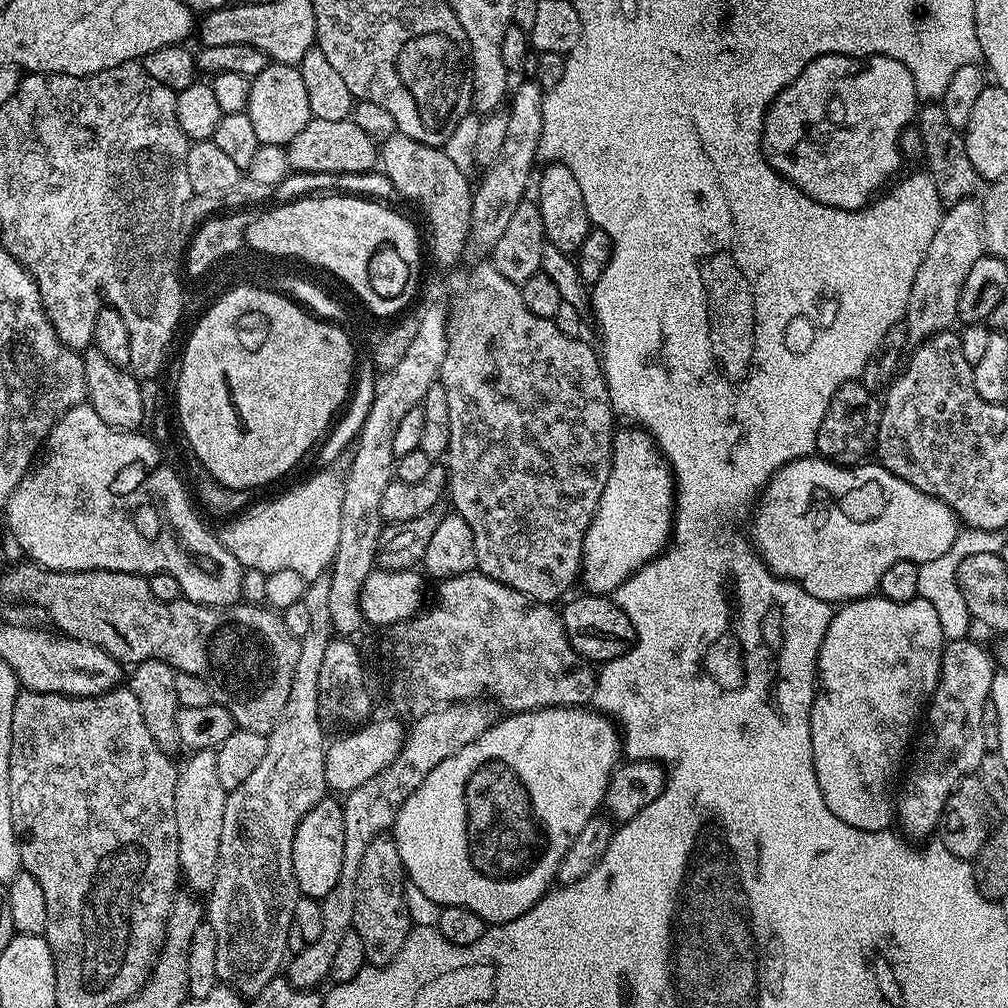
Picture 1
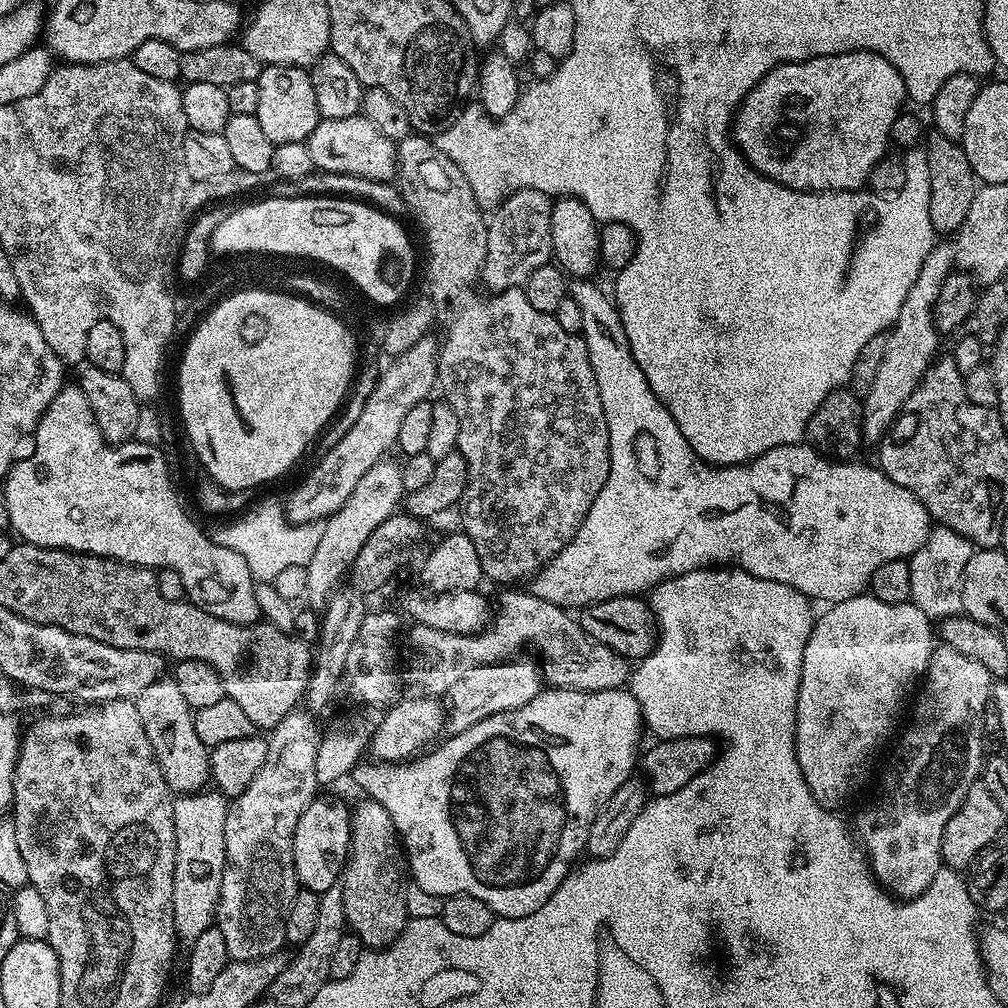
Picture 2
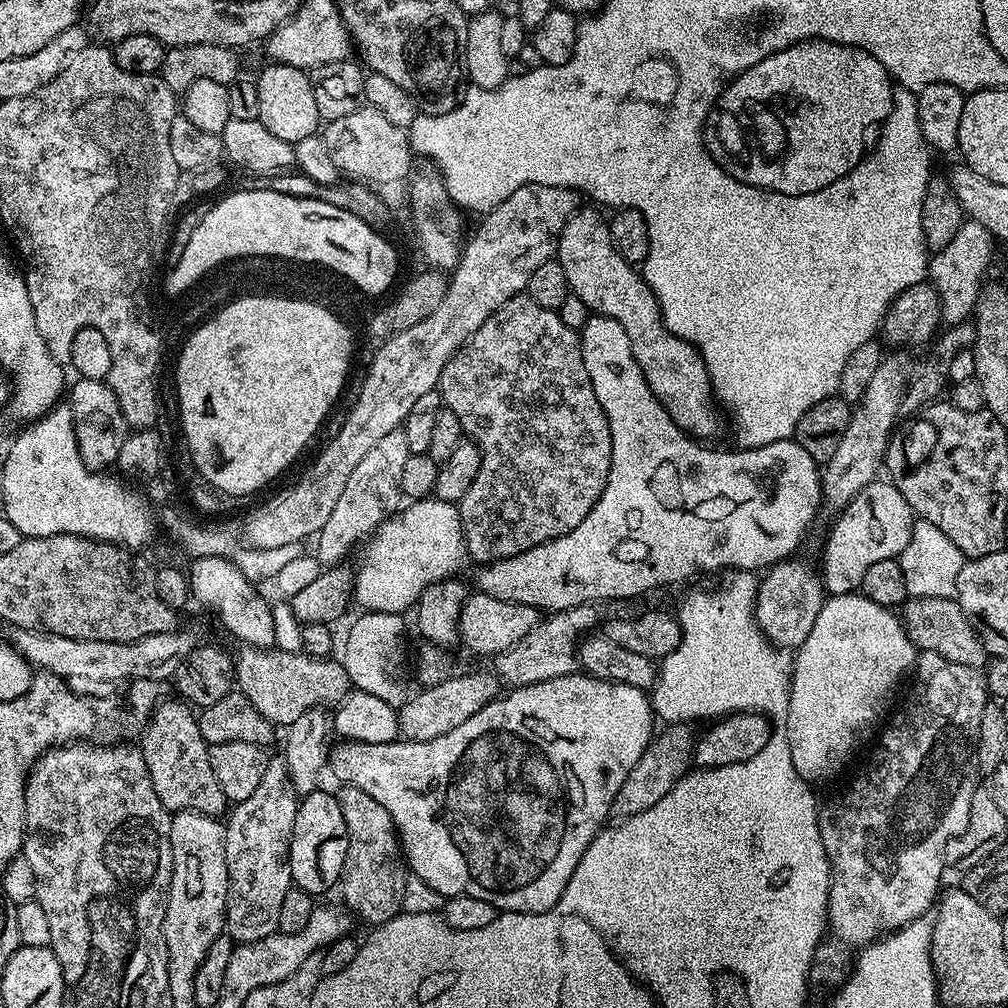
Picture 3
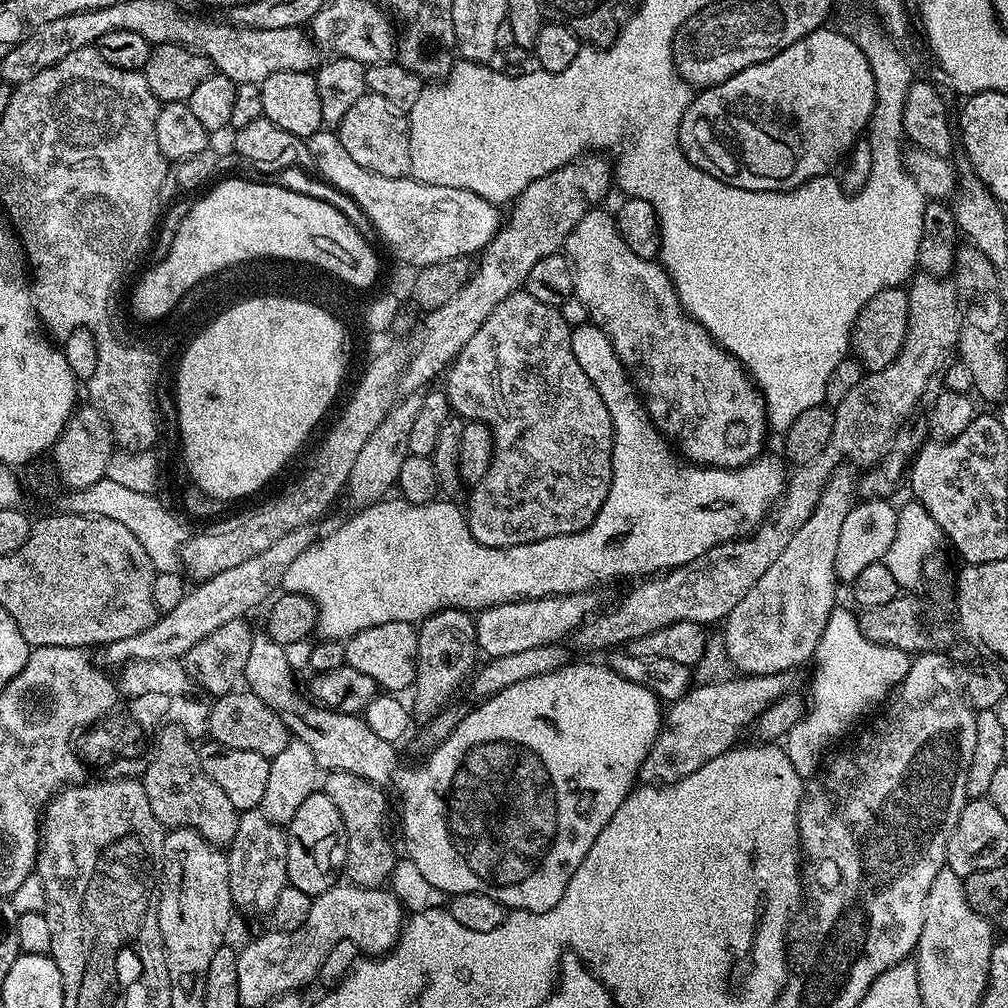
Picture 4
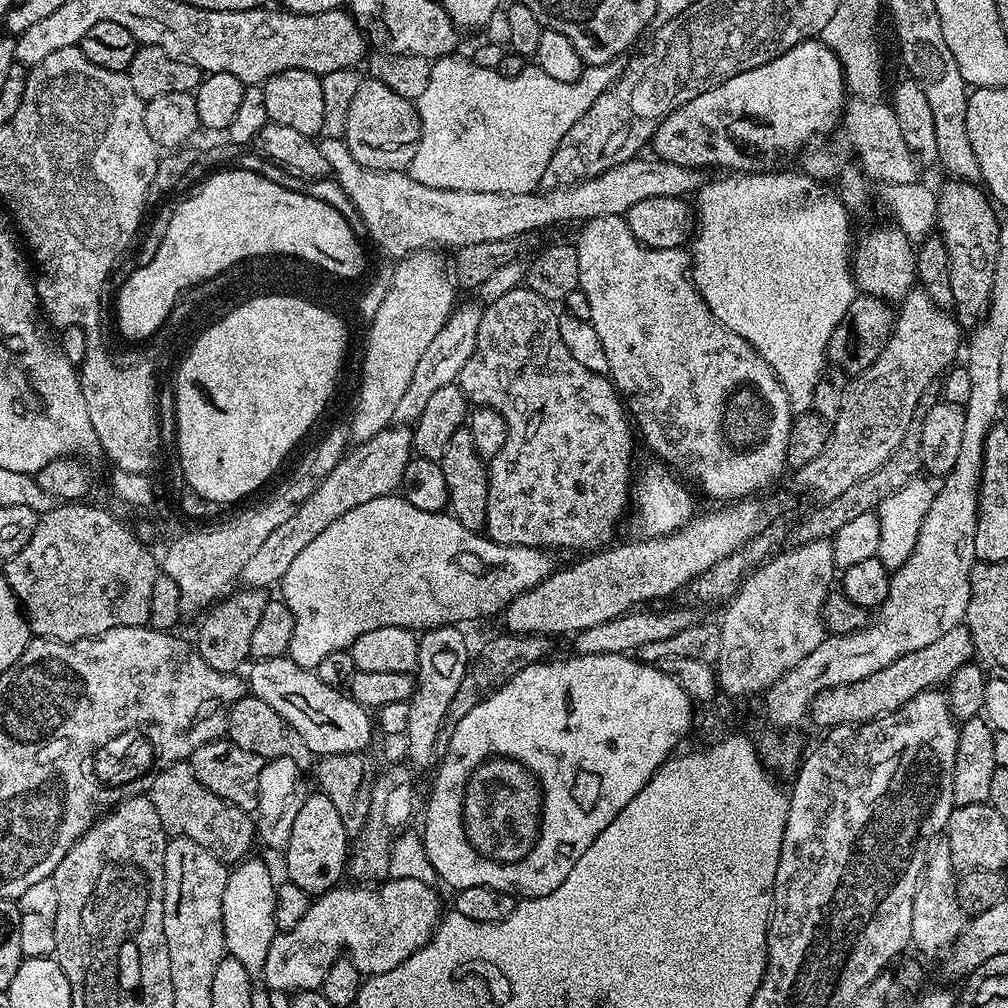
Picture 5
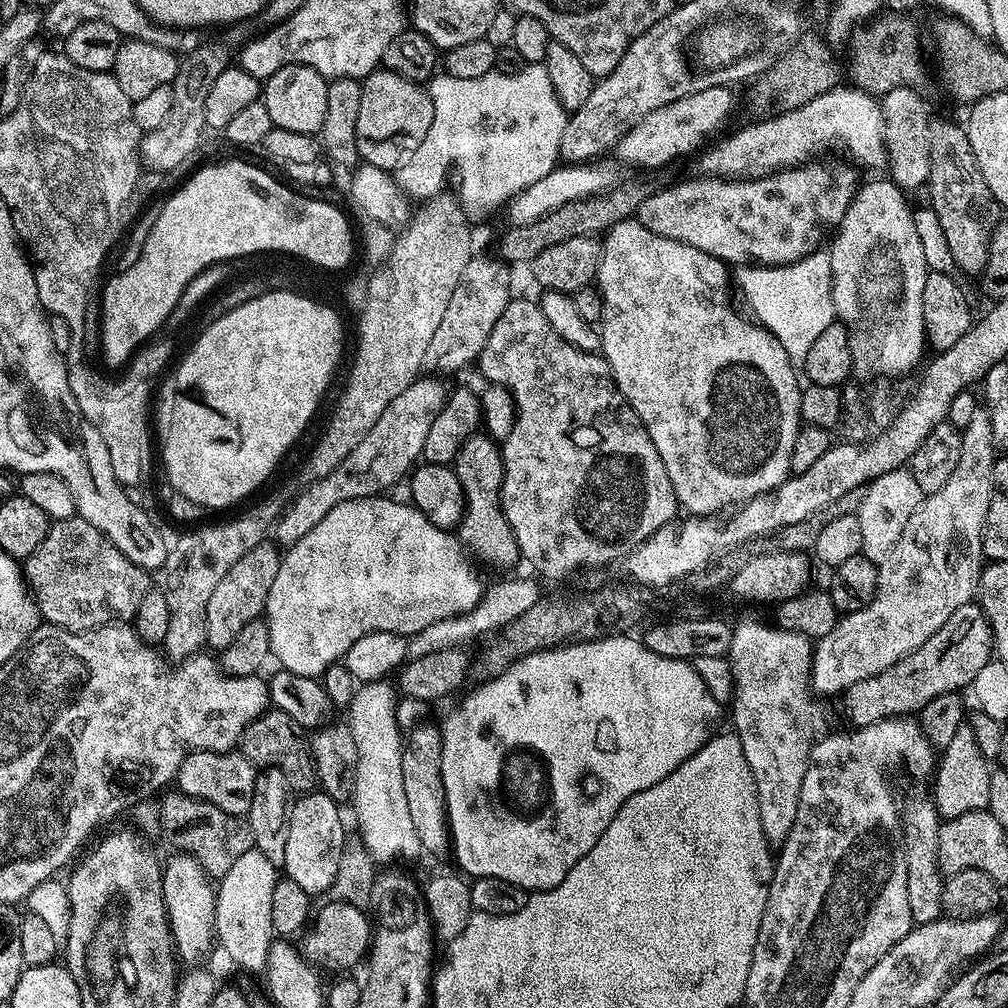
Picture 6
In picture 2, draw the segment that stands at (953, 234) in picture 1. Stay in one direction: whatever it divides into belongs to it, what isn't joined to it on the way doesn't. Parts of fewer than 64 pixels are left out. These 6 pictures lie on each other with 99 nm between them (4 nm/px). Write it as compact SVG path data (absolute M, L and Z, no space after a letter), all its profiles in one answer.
M951 243L933 244L930 254L926 254L926 262L922 262L922 270L918 270L918 278L914 278L914 286L910 286L910 294L906 294L906 302L902 302L902 310L898 310L898 318L888 332L886 355L874 378L874 386L863 393L864 406L864 440L879 442L891 424L896 421L896 415L906 406L910 394L920 385L920 379L926 374L932 361L937 359L936 347L942 340L941 333L936 330L934 306L938 302L938 290L942 282L956 268L956 250Z

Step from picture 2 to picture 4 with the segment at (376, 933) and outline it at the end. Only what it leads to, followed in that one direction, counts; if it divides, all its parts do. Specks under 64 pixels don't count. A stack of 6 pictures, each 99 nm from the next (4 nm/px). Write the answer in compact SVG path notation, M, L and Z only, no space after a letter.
M329 772L323 777L322 791L334 802L338 814L342 814L342 826L346 826L346 862L343 875L349 881L363 888L382 888L391 881L392 871L398 859L398 853L392 849L388 841L388 828L384 823L388 820L388 800L384 797L385 789L378 784L371 784L366 778L349 772Z

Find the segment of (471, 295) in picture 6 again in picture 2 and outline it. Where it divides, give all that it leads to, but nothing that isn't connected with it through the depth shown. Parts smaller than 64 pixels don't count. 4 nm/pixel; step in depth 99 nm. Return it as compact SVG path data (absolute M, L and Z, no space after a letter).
M392 458L379 460L370 466L370 470L366 470L366 474L362 474L350 498L346 498L346 502L333 516L323 521L322 539L314 549L310 562L303 567L307 607L322 610L328 605L329 596L341 587L343 580L340 579L349 575L352 563L358 558L358 550L362 550L366 538L370 538L370 534L374 534L374 530L378 530L386 518L397 515L405 495L400 464L392 461Z

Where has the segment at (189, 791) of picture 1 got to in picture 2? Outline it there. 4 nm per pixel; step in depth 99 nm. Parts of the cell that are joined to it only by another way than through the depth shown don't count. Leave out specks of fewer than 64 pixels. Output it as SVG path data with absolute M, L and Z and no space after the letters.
M201 790L180 794L174 800L174 842L176 861L174 862L174 926L181 941L191 942L202 934L202 930L213 927L216 908L220 905L220 887L224 877L226 858L226 814L229 797L215 790Z

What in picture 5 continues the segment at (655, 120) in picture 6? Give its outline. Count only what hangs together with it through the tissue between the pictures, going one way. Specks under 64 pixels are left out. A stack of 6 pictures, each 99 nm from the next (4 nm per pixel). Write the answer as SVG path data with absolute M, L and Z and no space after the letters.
M804 40L786 50L786 54L774 58L774 62L734 74L734 78L726 78L726 82L722 82L718 88L706 90L706 94L698 94L698 98L690 98L690 102L678 106L678 110L674 110L656 127L650 148L656 151L653 153L659 159L687 168L733 168L736 172L748 172L759 156L780 156L785 152L795 157L817 137L824 138L835 133L844 114L845 103L844 67L840 59L824 45L823 40Z

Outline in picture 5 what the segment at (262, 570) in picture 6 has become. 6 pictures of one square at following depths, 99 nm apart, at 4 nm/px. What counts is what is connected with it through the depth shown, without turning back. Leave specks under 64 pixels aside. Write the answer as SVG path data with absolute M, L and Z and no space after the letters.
M244 586L241 589L241 592L236 592L233 596L225 595L203 613L204 621L196 632L196 640L194 639L194 647L206 662L206 666L219 672L235 673L236 667L244 659L249 659L250 637L254 635L254 629L262 619L262 610L266 610L270 599L269 593L263 588Z

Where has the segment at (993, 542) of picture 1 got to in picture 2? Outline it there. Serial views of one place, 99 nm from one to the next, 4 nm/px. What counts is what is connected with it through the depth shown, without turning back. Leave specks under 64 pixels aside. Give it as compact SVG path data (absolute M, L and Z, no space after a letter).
M943 526L933 527L926 542L908 560L910 566L911 603L918 606L933 621L943 622L964 612L960 597L960 579L966 562L970 562L974 546L962 534Z

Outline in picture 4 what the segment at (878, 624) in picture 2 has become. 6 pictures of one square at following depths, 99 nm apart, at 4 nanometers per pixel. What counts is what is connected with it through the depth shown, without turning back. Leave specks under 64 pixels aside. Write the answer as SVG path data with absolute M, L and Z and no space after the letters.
M837 606L832 609L826 622L826 630L822 630L822 638L816 647L815 664L816 669L812 672L812 706L810 702L810 707L789 729L782 744L794 770L805 778L816 775L825 759L824 751L835 740L842 739L871 708L879 709L889 699L893 689L908 676L912 660L907 652L866 638L860 629L857 613Z

